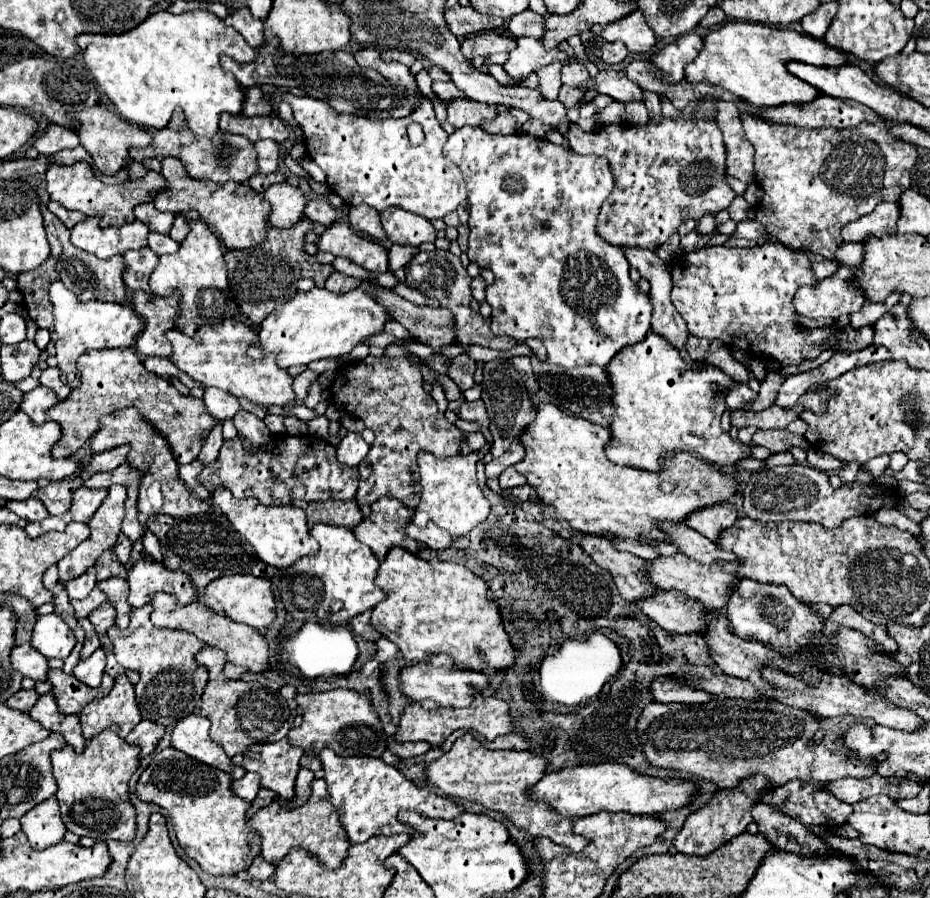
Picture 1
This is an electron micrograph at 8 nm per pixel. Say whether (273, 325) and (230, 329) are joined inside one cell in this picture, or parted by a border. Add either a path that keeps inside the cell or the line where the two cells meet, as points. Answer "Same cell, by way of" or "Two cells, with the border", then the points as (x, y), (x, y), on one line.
Two cells, with the border (256, 328), (258, 341), (249, 345), (247, 355), (254, 360), (262, 359), (265, 355), (274, 355), (276, 364), (280, 368), (287, 369)

